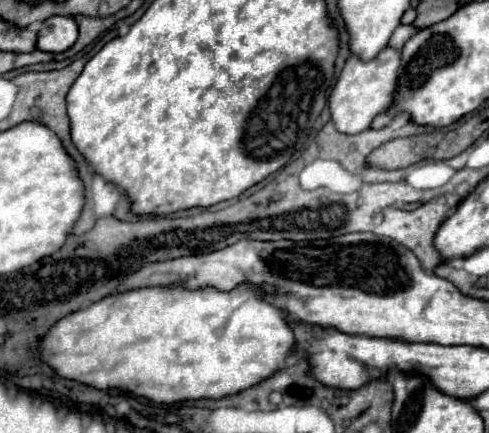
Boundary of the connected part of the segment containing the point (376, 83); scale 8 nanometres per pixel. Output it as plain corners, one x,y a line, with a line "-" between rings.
386,47
372,61
362,61
356,55
352,55
346,61
346,65
344,65
344,69
342,69
332,93
330,93
330,99
328,99
332,121
334,121
334,125
340,133
350,133
350,135
352,133
362,133
362,131
370,129
372,119
376,115
386,113
392,107
394,91
398,87
400,55
402,55
400,49

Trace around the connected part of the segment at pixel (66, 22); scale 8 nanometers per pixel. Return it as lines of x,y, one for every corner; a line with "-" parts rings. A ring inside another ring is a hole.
50,17
42,23
42,29
38,31
36,47
40,51
50,51
50,53
62,53
68,47
74,45
78,39
78,25
72,17

